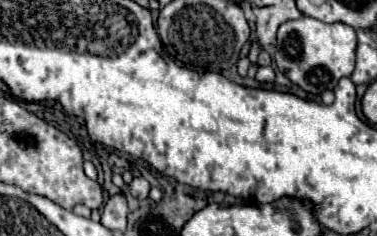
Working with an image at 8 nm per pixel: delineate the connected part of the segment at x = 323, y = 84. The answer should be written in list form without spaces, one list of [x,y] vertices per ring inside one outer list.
[[[301,17],[287,21],[277,31],[275,43],[275,63],[277,69],[305,93],[321,95],[323,91],[333,91],[341,77],[351,75],[355,69],[355,29],[343,23],[323,23],[313,17]]]

